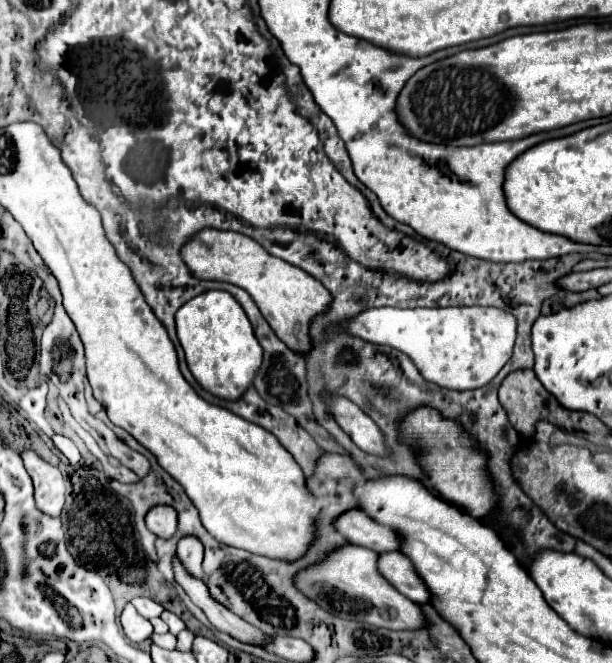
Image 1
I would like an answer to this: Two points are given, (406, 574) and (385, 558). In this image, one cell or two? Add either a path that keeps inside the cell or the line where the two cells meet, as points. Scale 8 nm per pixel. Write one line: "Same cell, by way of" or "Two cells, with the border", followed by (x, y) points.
Same cell, by way of (398, 562)

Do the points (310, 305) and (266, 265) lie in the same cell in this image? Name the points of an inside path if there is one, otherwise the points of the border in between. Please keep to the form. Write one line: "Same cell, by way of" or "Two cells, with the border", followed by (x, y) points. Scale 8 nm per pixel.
Same cell, by way of (288, 287)

